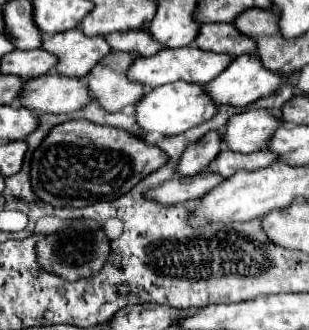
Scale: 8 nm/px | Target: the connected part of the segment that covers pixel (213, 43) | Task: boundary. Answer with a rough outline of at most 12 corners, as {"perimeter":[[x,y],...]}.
{"perimeter":[[231,23],[201,25],[195,45],[239,57],[255,41]]}

